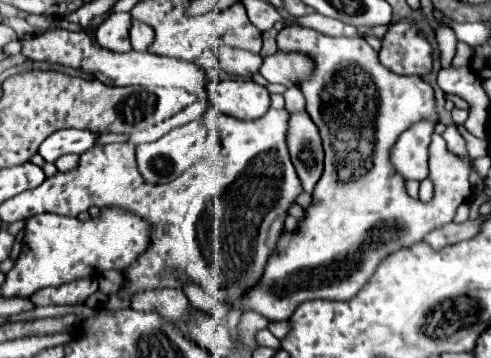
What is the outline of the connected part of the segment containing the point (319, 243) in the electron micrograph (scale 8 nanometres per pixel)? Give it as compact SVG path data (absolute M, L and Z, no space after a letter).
M292 24L282 28L278 34L278 48L280 50L298 50L306 52L314 58L316 70L306 82L302 82L300 90L306 96L306 112L312 122L318 126L324 146L324 172L312 192L312 204L304 210L304 218L296 234L282 232L278 238L278 246L274 254L268 258L262 278L254 284L238 302L228 304L230 310L252 310L268 320L288 320L298 304L306 300L350 300L354 298L362 286L372 278L376 266L396 250L410 248L424 240L428 232L452 222L456 208L466 202L472 194L470 184L470 162L452 154L444 142L444 138L437 133L432 135L430 146L430 180L434 182L434 197L430 202L416 200L406 194L404 178L394 172L388 164L388 150L398 140L398 136L408 130L412 124L420 120L438 122L434 90L428 82L420 76L398 76L386 70L380 60L378 52L370 48L366 40L360 38L330 38L312 28L304 28Z

